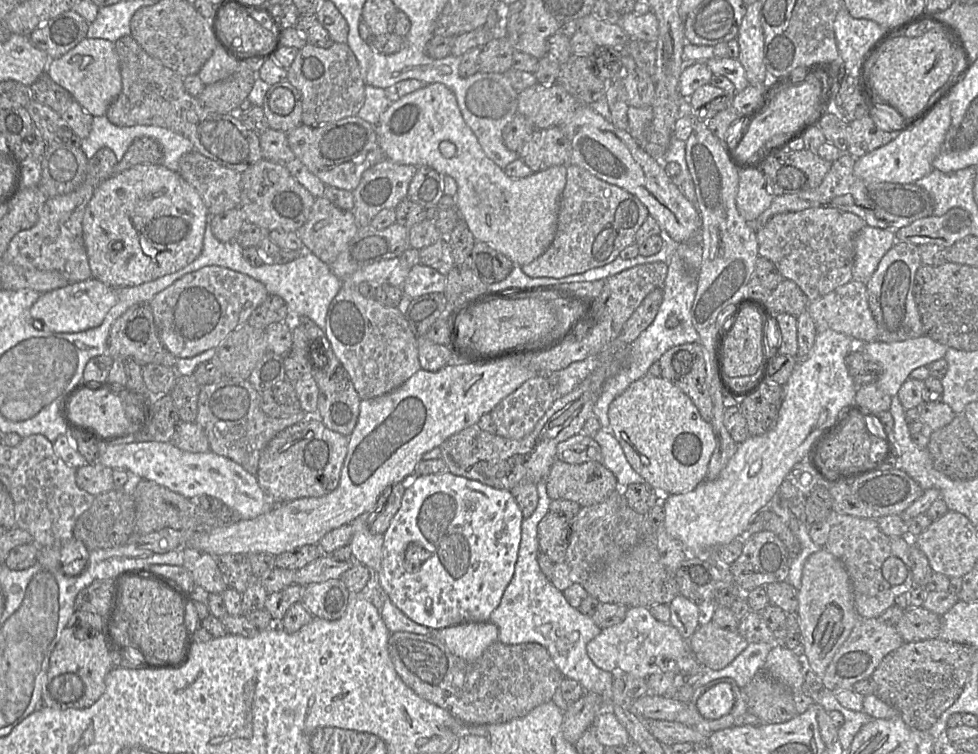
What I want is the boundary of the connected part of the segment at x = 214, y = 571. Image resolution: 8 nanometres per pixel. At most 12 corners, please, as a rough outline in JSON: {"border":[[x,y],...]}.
{"border":[[180,550],[196,585],[222,594],[227,584],[216,557]]}

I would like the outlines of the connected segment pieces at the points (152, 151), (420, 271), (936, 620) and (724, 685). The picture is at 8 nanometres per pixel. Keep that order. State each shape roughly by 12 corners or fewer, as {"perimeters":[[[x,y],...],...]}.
{"perimeters":[[[151,137],[136,138],[113,168],[162,164],[163,148]],[[419,263],[401,289],[415,298],[443,293],[445,275]],[[910,607],[895,625],[904,642],[938,638],[941,616]],[[731,678],[696,686],[692,699],[706,719],[719,719],[735,703]]]}

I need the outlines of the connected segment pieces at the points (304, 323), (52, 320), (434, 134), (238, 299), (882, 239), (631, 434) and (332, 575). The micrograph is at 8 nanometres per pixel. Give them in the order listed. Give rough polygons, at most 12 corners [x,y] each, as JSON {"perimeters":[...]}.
{"perimeters":[[[294,317],[308,337],[319,388],[316,416],[348,437],[362,399],[324,330]],[[91,277],[44,292],[31,306],[43,329],[99,326],[117,290]],[[427,84],[375,126],[385,158],[455,179],[476,241],[527,265],[555,238],[567,166],[511,178],[454,93]],[[211,265],[149,303],[178,359],[217,349],[268,295]],[[865,225],[855,236],[853,280],[866,283],[895,242]],[[645,375],[609,430],[655,490],[706,479],[715,435],[688,395]],[[322,554],[295,572],[304,587],[338,579],[354,561]]]}

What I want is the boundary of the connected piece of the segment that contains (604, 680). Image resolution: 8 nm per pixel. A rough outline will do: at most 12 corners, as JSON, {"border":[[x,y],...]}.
{"border":[[546,479],[522,521],[513,578],[489,621],[498,642],[542,645],[564,677],[611,702],[602,630],[540,569]]}

